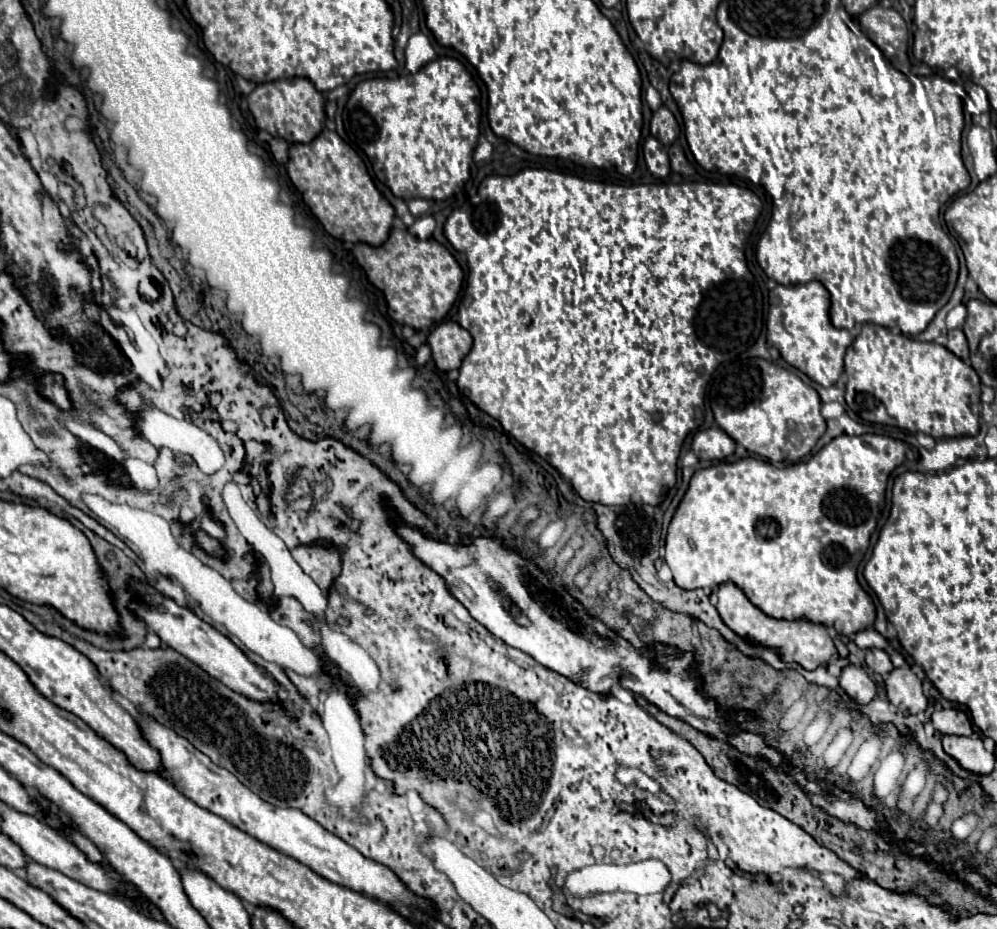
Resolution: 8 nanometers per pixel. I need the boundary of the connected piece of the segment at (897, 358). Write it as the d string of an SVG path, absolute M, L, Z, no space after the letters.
M867 323L863 325L859 337L851 343L845 355L845 401L847 407L863 421L893 425L907 429L911 433L927 433L933 439L941 437L963 437L977 435L979 431L979 413L981 413L981 381L971 365L963 363L949 349L927 343L913 341L901 333L891 333L885 327Z

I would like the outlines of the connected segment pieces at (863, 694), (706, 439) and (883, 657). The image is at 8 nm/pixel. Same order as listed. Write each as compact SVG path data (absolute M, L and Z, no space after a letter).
M847 665L841 673L841 689L857 703L867 705L875 697L875 683L869 679L869 675L863 669L857 669L855 665Z
M711 427L705 431L697 431L693 435L691 451L703 461L723 459L735 451L735 441L723 429Z
M867 649L865 651L865 663L869 669L873 669L879 675L887 675L893 669L889 653L885 653L881 649Z

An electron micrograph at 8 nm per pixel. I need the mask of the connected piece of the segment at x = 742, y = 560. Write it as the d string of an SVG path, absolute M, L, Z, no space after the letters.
M839 435L835 437L831 443L827 443L819 453L815 453L809 461L803 463L789 464L785 468L773 467L767 461L759 461L753 457L747 459L739 459L735 463L717 463L711 465L707 469L697 469L689 481L689 489L685 491L671 523L667 529L667 541L665 541L665 559L669 569L673 571L673 581L681 587L681 589L715 589L721 583L735 583L745 595L747 599L759 607L765 615L773 617L773 619L807 619L811 623L821 623L825 627L833 627L837 633L841 635L855 635L857 631L867 629L869 625L873 625L875 621L875 605L869 599L869 595L863 591L863 587L857 581L857 567L861 563L863 557L857 557L859 553L865 553L869 547L869 539L871 533L877 525L877 519L883 511L885 505L885 485L889 479L889 473L901 465L905 461L905 457L909 459L917 459L917 451L903 443L903 441L895 441L891 437L883 437L883 435L859 435L859 437L849 437L849 435Z

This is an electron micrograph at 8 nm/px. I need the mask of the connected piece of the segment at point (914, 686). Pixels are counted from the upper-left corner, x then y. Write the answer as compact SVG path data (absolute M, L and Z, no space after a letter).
M907 665L889 673L885 679L885 689L887 699L897 707L901 715L917 715L927 707L927 699L921 691L921 681Z

